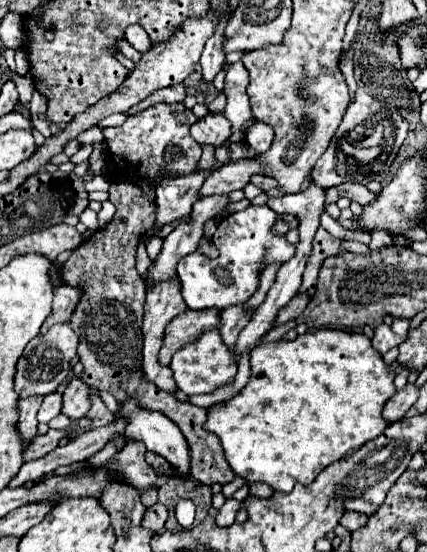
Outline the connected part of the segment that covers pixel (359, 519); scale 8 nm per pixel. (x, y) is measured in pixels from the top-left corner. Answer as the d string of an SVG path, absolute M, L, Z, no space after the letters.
M346 512L346 514L342 516L342 520L340 520L340 524L346 526L350 532L362 528L366 522L368 522L368 516L364 516L364 514L360 514L360 512Z

